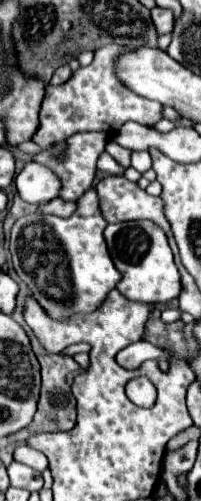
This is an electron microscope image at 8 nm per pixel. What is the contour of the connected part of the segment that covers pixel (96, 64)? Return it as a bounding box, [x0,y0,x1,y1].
[34,44,162,146]

